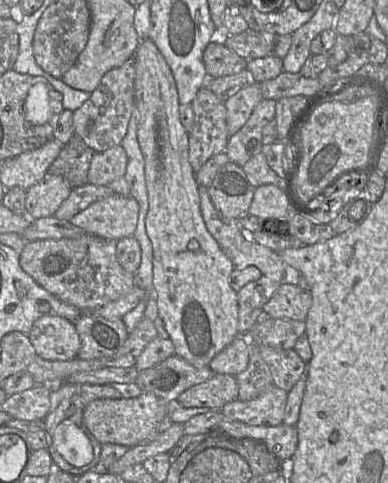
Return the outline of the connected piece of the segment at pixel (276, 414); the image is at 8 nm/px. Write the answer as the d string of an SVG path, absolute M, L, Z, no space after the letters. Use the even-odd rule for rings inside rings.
M272 386L262 395L247 401L234 399L226 403L220 413L223 419L252 426L283 424L288 392Z

